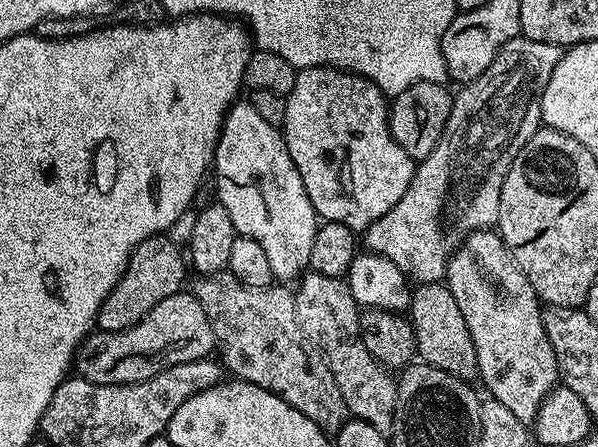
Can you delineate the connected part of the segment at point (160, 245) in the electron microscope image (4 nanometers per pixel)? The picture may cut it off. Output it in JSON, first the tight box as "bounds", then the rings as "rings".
{"bounds":[96,234,186,331],"rings":[[[167,234],[151,235],[132,250],[130,261],[114,289],[106,297],[102,309],[96,318],[96,327],[101,331],[121,331],[130,329],[158,301],[166,301],[166,297],[181,294],[184,283],[184,267],[186,271],[186,255],[174,242],[168,239]]]}

